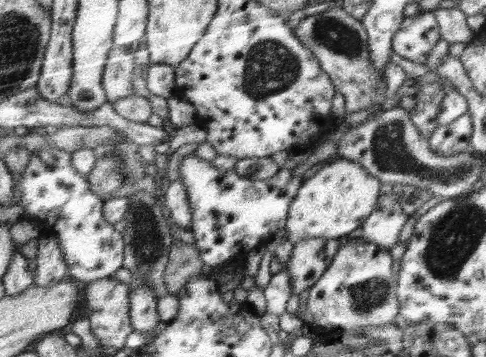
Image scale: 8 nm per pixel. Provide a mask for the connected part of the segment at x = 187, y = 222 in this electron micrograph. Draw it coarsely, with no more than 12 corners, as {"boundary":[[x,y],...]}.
{"boundary":[[183,177],[165,188],[171,220],[190,231],[193,207]]}

